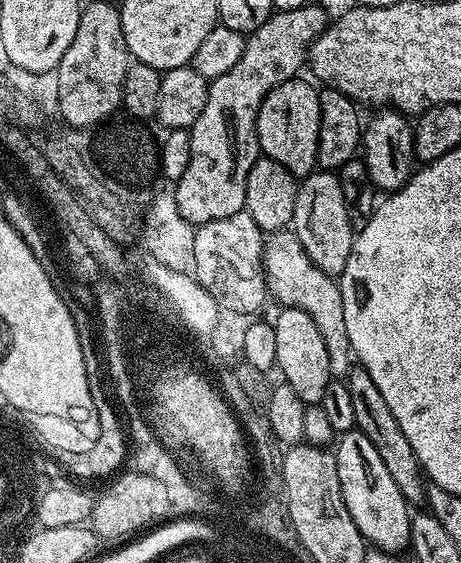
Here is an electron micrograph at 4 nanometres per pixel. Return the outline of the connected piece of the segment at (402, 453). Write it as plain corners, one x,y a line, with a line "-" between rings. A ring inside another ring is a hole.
359,367
348,372
346,384
354,406
356,428
362,431
362,435
366,435
366,439
370,439
370,443
374,443
386,471
390,471
390,479
394,479
394,484
397,485
398,491
402,491
409,506
423,506
426,501
426,481
422,476
420,460
414,455
414,447
410,447
402,427
398,427
398,419
394,419
386,399
382,399
382,391
378,391
374,379
370,379
367,371

